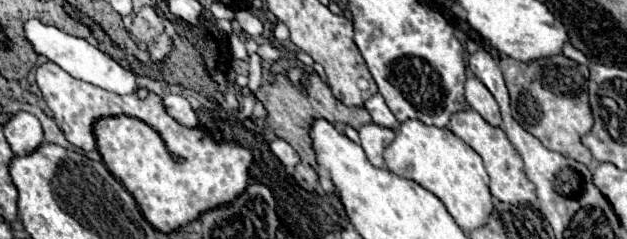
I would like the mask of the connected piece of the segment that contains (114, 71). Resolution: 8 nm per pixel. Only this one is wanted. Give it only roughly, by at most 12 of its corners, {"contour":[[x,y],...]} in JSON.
{"contour":[[25,22],[37,54],[73,78],[147,98],[147,88],[83,38]]}

